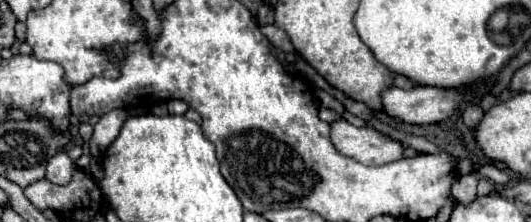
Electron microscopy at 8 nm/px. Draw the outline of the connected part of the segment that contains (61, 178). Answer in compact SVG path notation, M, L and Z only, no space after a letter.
M59 151L55 157L51 157L45 177L55 185L67 185L73 177L73 171L75 171L73 159L65 151Z

